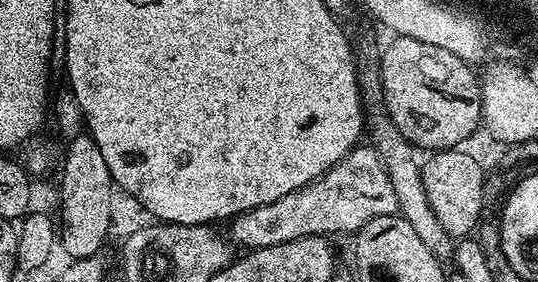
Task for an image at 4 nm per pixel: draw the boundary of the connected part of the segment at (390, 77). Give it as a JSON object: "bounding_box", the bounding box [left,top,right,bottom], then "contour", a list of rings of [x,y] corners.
{"bounding_box":[379,36,470,150],"contour":[[[393,36],[391,40],[388,50],[379,54],[384,107],[388,111],[388,118],[417,150],[450,149],[450,143],[438,143],[440,133],[434,131],[434,125],[438,123],[430,119],[430,113],[432,113],[430,109],[434,107],[434,103],[440,105],[436,107],[440,109],[438,113],[444,113],[442,111],[444,107],[452,109],[448,113],[466,109],[464,95],[454,93],[454,85],[462,85],[462,83],[454,83],[456,81],[454,75],[456,75],[456,67],[467,69],[470,67],[469,62],[442,47],[434,47],[434,43],[422,43],[418,39],[397,36]]]}

